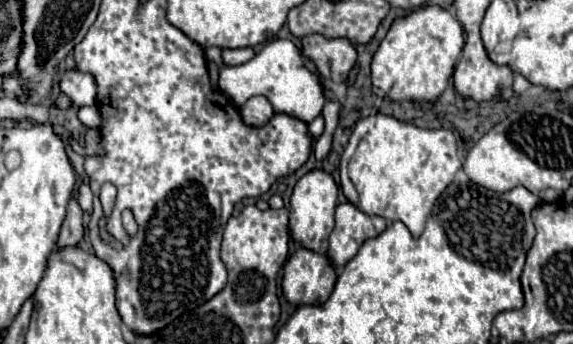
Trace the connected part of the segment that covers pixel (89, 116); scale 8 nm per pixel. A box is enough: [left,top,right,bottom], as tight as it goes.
[79,105,99,129]

